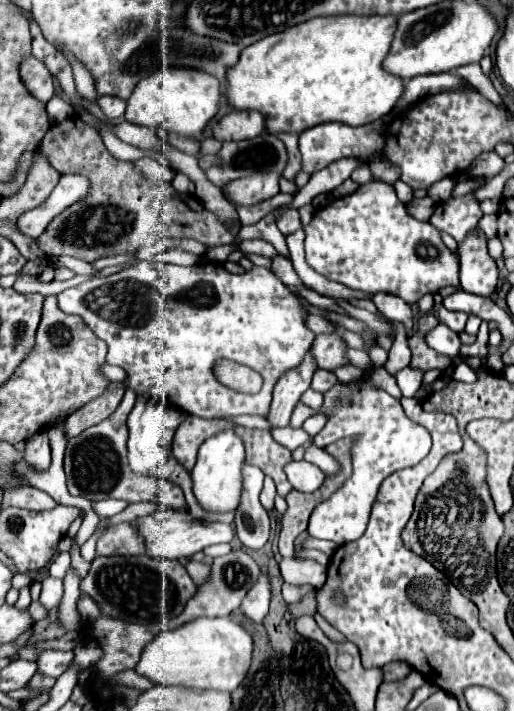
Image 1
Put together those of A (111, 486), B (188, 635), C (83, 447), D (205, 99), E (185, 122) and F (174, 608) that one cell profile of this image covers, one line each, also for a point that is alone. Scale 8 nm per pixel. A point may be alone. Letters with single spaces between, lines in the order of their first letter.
A C
B
D E
F

